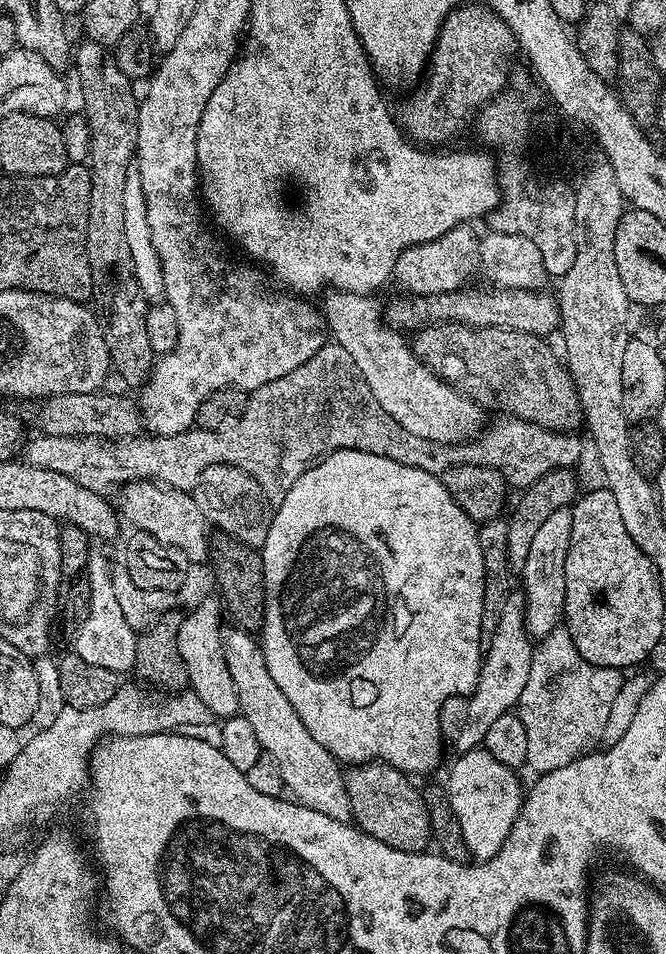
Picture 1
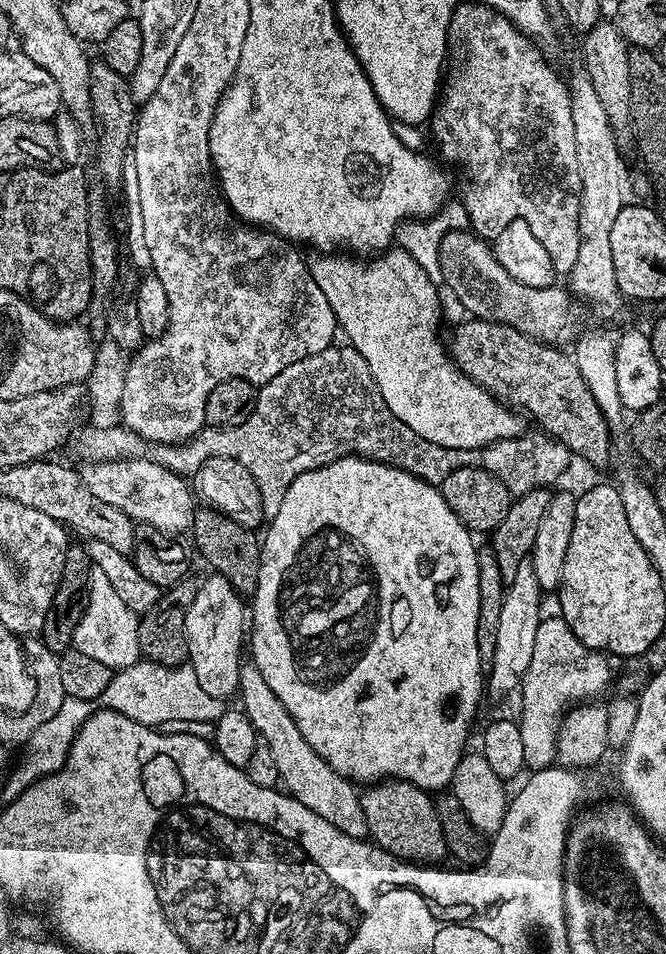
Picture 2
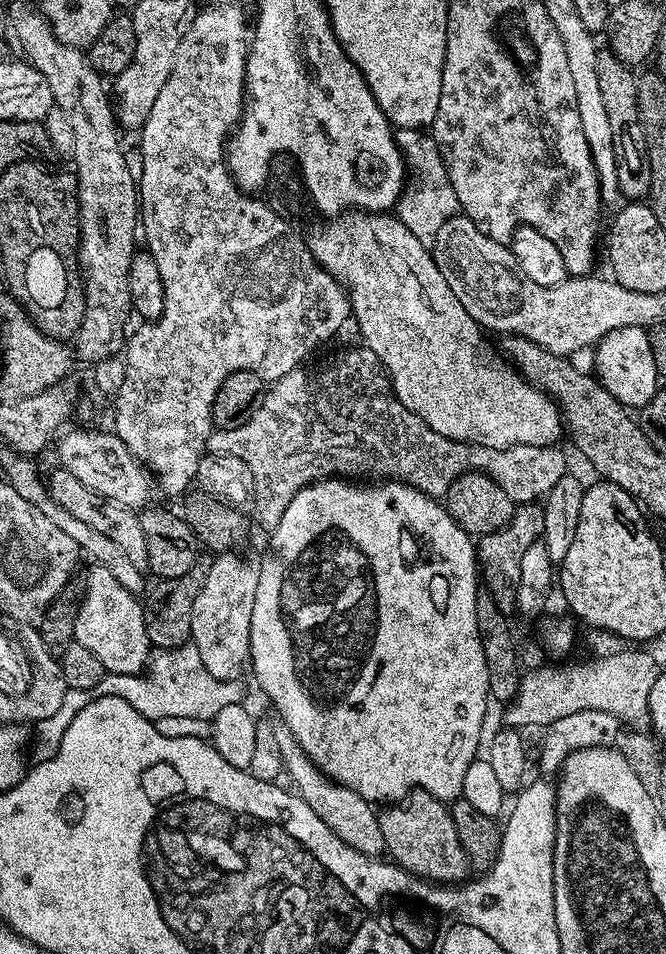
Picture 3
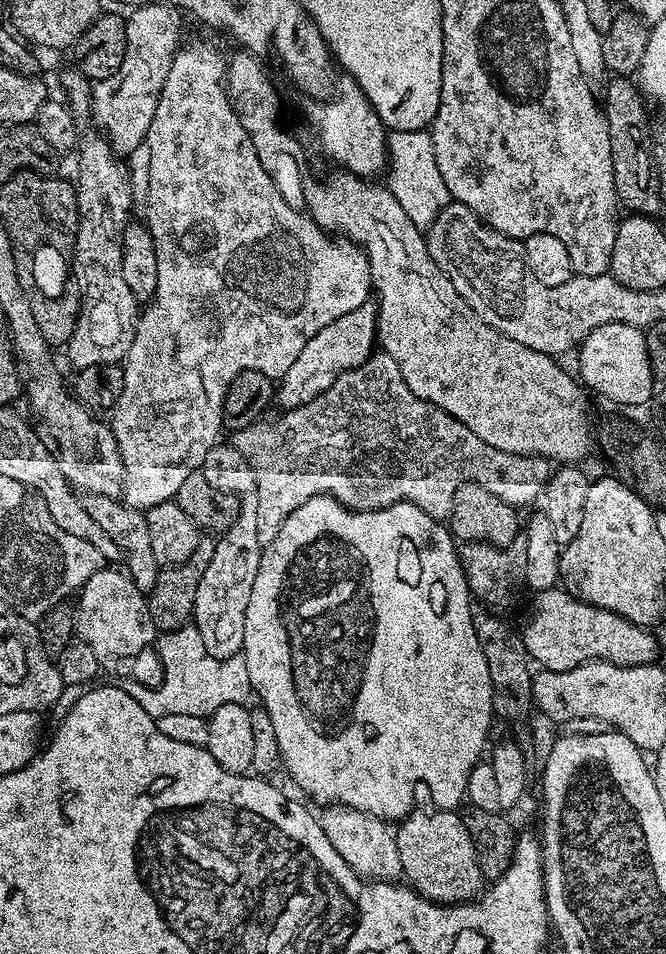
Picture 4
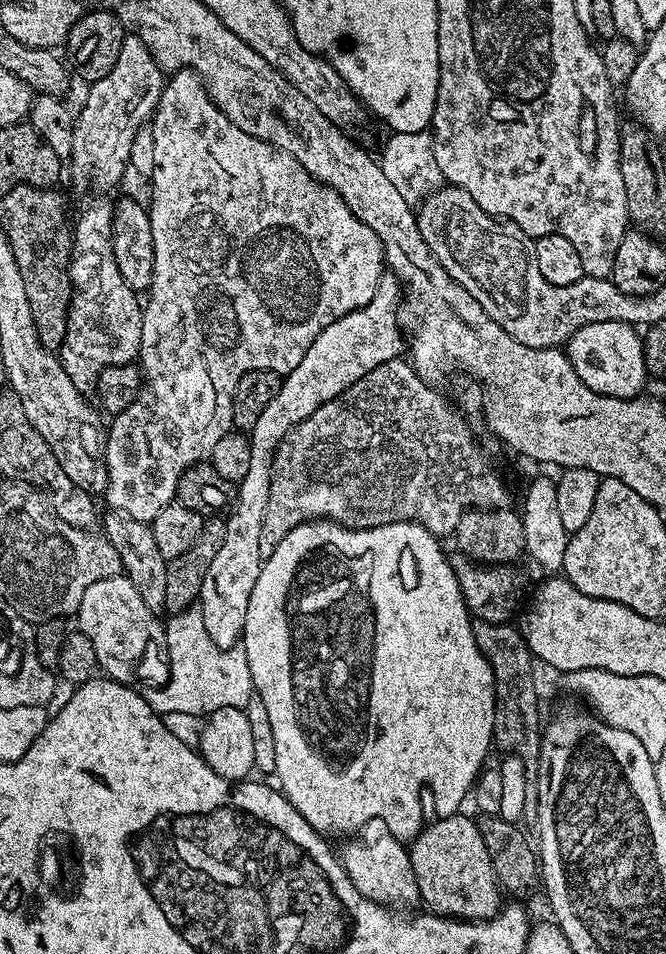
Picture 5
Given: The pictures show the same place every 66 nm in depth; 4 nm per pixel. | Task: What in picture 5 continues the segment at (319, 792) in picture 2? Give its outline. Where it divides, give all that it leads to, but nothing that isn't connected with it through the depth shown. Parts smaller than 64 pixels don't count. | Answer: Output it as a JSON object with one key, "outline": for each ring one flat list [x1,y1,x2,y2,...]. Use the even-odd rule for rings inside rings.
{"outline":[[391,834,377,840,352,840,342,851,342,863,350,882,358,886,358,894,385,906,404,906,407,900,420,900,414,866,408,848]]}

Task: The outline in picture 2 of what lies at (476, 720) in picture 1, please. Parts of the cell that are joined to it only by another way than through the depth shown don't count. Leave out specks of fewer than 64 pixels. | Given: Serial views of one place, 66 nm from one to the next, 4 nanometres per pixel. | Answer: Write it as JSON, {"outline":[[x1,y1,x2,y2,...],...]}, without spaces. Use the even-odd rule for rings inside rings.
{"outline":[[531,559,524,560,518,574,514,574,514,578,507,581,504,589,502,614,498,614,498,642,495,643,494,658,486,672,486,692,489,697,508,696,521,687,521,680,533,657,534,638,537,637,542,619,540,595,542,589,538,582,538,574,534,574]]}

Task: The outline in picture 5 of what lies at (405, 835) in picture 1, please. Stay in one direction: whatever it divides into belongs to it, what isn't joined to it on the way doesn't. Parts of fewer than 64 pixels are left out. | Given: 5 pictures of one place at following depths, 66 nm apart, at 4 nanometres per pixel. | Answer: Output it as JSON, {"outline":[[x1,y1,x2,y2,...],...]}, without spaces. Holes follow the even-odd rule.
{"outline":[[464,815,441,816,433,819,433,824,431,821,421,828,408,848,410,862,414,866,414,878,418,882,420,900,428,907,425,909,429,913,454,920,489,920,502,907,502,889,499,880,496,879,492,855,490,850,486,850,486,842,482,842,482,834,478,830,476,820]]}

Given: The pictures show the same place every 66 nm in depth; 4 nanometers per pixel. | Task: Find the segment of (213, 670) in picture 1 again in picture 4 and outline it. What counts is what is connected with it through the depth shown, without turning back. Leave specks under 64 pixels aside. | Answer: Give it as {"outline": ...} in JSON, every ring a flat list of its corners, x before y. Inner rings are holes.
{"outline":[[248,494,241,499,240,513,219,539,216,540,214,558,198,582,198,594,194,594,192,620,206,650,214,658,228,660,241,655,246,630,246,606,250,606,250,590,254,590,254,578,258,578,260,553,258,542,258,498]]}

